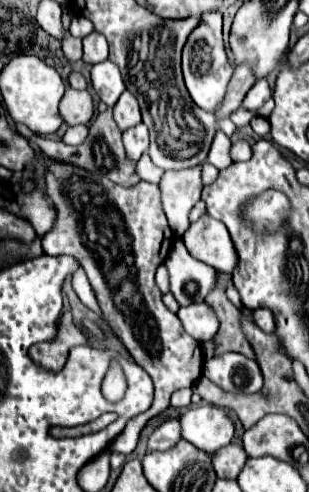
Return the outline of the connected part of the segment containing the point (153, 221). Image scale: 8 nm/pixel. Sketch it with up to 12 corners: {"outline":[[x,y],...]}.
{"outline":[[49,161],[47,255],[77,257],[155,385],[113,453],[203,369],[155,269],[175,237],[157,185]]}

